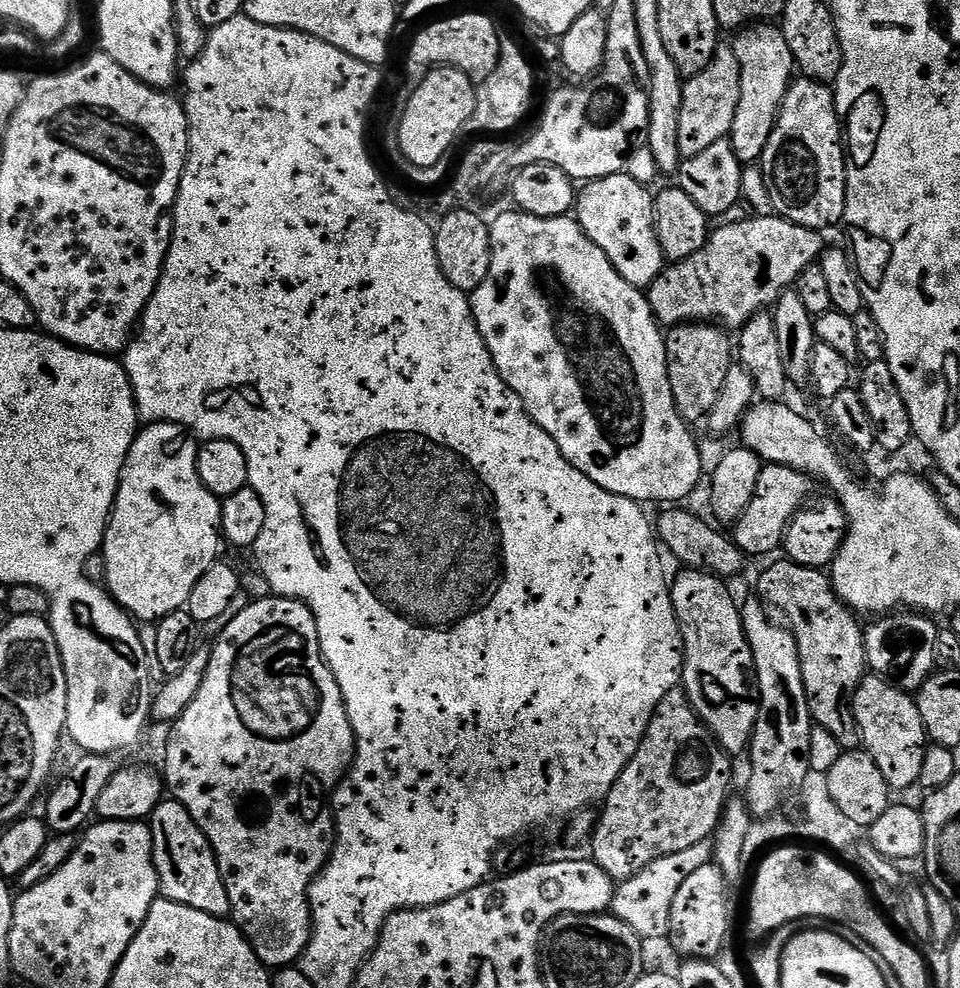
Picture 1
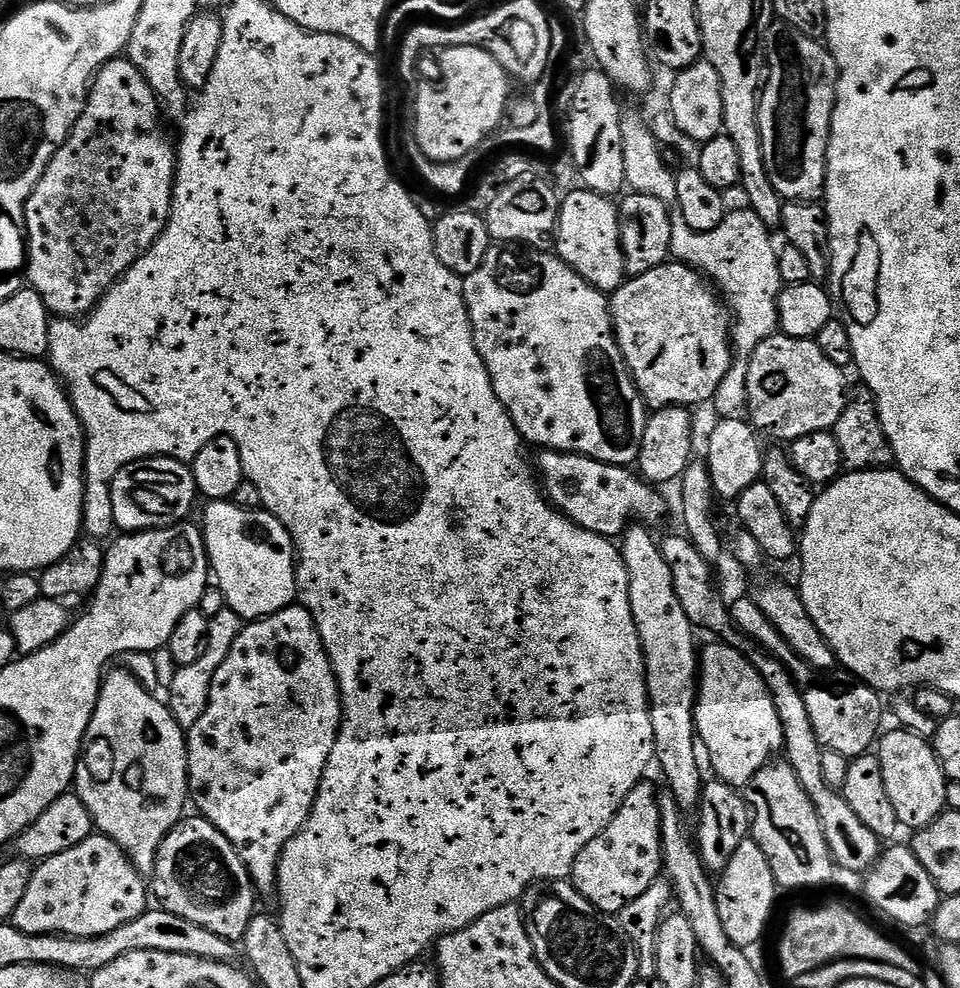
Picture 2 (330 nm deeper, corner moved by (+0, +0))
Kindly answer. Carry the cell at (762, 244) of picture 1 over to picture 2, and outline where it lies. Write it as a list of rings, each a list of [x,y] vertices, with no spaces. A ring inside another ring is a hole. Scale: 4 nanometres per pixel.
[[[669,262],[650,270],[641,276],[633,276],[625,279],[624,284],[616,292],[611,293],[610,307],[612,309],[612,325],[616,331],[616,341],[624,355],[624,361],[628,363],[628,369],[632,371],[632,381],[636,383],[640,397],[649,409],[679,408],[681,406],[697,406],[711,401],[719,390],[719,384],[726,378],[733,362],[733,317],[727,303],[722,299],[721,293],[700,272],[687,264]]]

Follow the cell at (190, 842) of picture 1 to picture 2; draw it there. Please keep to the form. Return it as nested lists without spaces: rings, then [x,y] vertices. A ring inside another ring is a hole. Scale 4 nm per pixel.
[[[192,814],[187,818],[181,818],[177,824],[166,834],[166,838],[162,842],[162,846],[158,850],[156,855],[156,871],[154,873],[154,879],[156,879],[156,888],[154,884],[154,896],[158,899],[159,907],[165,908],[170,914],[178,914],[178,918],[187,918],[190,922],[198,922],[198,926],[206,926],[206,930],[214,930],[214,934],[218,934],[222,938],[233,942],[243,941],[246,934],[246,926],[250,926],[252,917],[257,915],[258,908],[256,908],[256,899],[258,899],[258,893],[256,885],[253,884],[250,874],[246,870],[246,866],[242,862],[240,853],[236,851],[236,847],[231,844],[227,838],[209,821],[204,819],[199,814]]]

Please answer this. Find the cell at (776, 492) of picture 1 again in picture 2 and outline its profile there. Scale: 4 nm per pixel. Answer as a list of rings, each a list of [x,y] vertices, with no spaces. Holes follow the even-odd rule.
[[[544,450],[539,455],[538,479],[548,503],[594,534],[620,538],[628,531],[630,522],[652,526],[664,516],[664,500],[656,493],[659,491],[627,467],[598,462],[573,452]]]

